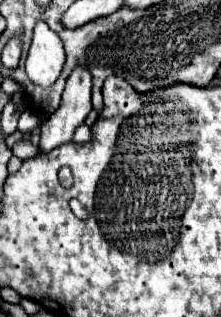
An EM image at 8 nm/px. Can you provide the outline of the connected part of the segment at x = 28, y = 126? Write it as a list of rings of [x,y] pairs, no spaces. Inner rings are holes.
[[[28,109],[20,115],[20,121],[18,121],[18,131],[20,133],[32,133],[36,127],[38,127],[38,117],[36,115],[32,115],[32,113],[28,113]]]

